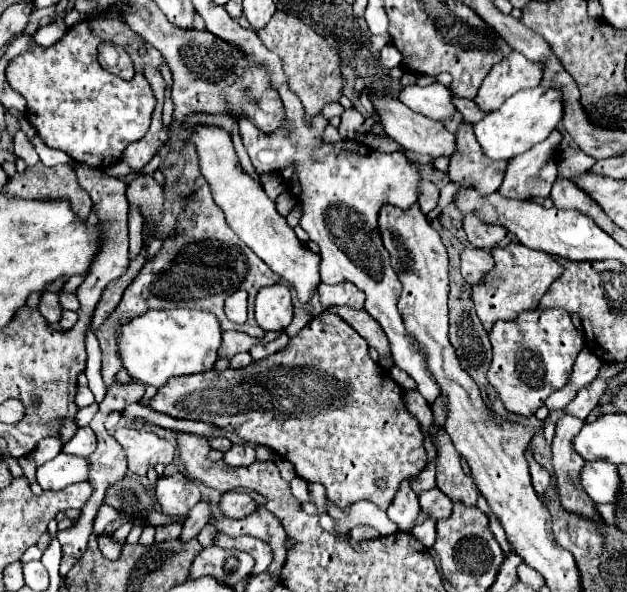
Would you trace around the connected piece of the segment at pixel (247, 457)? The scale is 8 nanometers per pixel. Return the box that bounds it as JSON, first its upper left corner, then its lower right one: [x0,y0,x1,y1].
[223,443,256,468]

